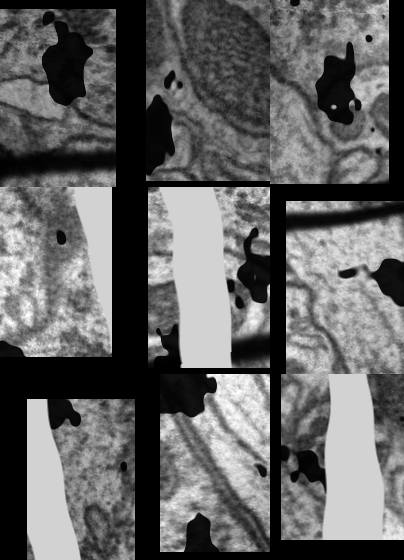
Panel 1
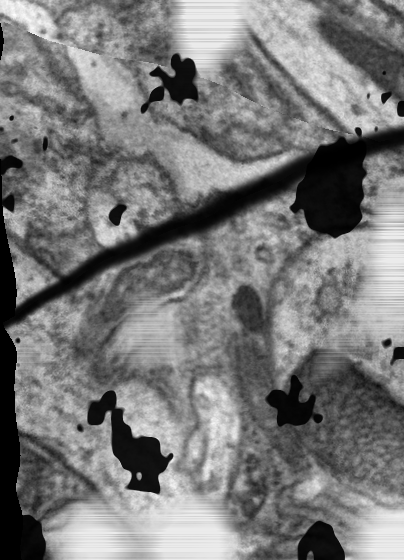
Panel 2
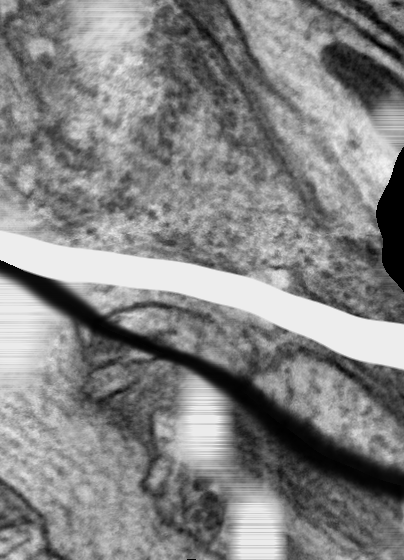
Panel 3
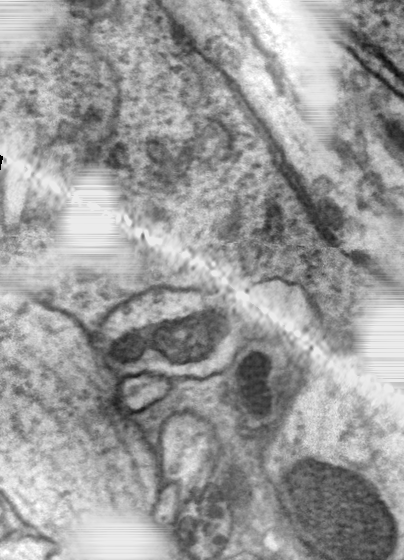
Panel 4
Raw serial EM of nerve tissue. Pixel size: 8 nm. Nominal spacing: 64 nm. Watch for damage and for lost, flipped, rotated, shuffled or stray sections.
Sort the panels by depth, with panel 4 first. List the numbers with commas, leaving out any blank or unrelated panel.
4, 1, 3, 2

